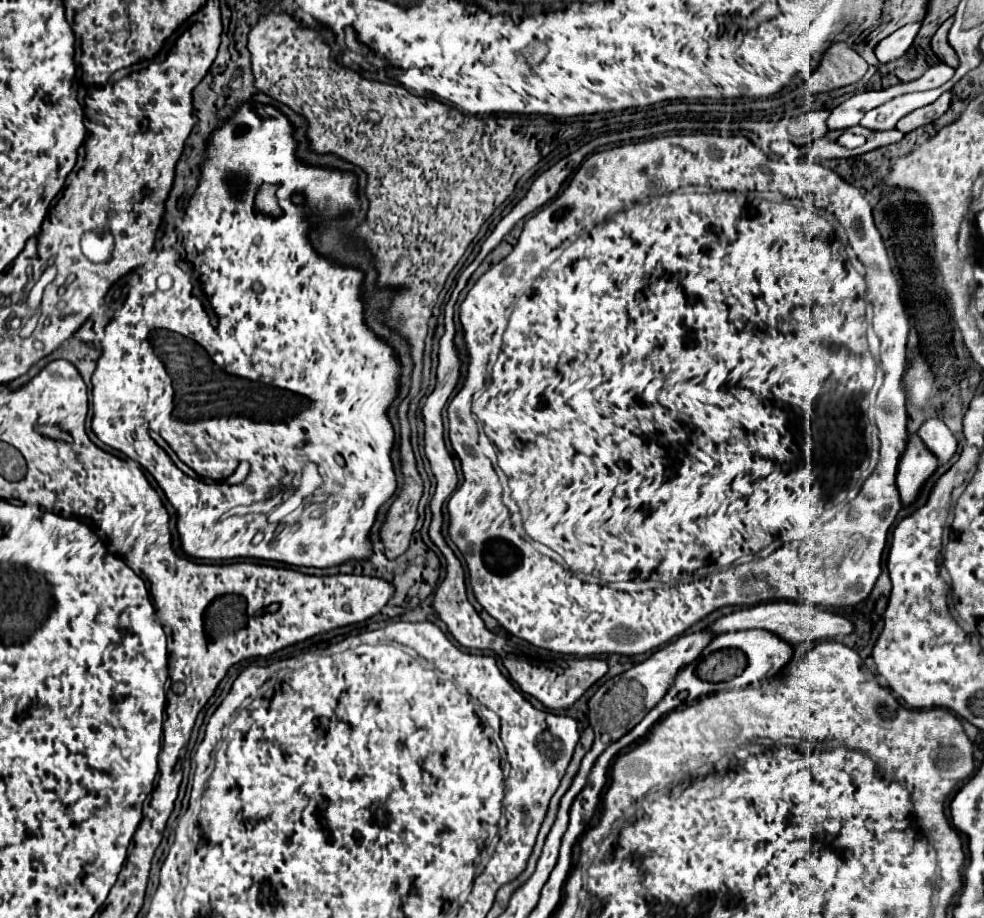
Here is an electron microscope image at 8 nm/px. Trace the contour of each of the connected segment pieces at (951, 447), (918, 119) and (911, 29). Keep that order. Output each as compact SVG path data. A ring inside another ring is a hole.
M939 418L925 420L917 434L923 438L925 446L937 456L939 464L947 462L957 450L957 438L949 432L949 428Z
M945 92L945 94L941 94L935 102L927 104L927 106L921 106L921 108L909 112L907 116L903 116L903 118L897 122L895 128L897 128L899 132L903 132L903 134L907 134L907 132L911 132L911 130L915 130L915 128L921 128L921 126L937 120L937 118L949 108L949 102L951 102L951 92Z
M905 24L903 28L895 30L893 34L889 34L887 38L883 38L877 46L875 46L875 56L881 64L887 64L891 60L897 60L899 56L903 56L907 52L907 48L913 44L917 32L919 32L919 24Z

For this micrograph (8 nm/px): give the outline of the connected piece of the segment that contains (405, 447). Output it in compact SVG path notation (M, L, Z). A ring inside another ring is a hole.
M401 418L401 462L403 462L403 476L405 476L405 488L401 492L401 496L391 504L389 512L387 512L387 520L381 528L381 542L385 544L385 556L389 560L395 560L397 556L401 556L407 546L409 546L409 540L413 536L413 530L415 530L415 524L417 524L417 504L421 500L421 494L423 494L423 480L417 472L417 464L415 464L415 456L413 456L413 450L411 450L411 442L409 442L409 422L407 418Z

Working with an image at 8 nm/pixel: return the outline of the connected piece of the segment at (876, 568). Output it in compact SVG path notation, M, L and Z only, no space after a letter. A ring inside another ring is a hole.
M695 132L693 134L658 135L653 139L640 140L637 143L622 143L614 148L595 152L593 156L589 156L581 164L581 168L577 170L577 174L573 176L569 186L563 190L563 194L559 198L555 198L551 204L547 204L545 208L541 208L537 214L533 214L525 222L525 228L523 228L523 232L519 236L519 242L513 248L513 252L501 264L491 266L477 280L477 284L469 290L467 298L461 304L459 320L463 324L465 344L467 344L467 352L469 352L469 372L467 372L465 386L449 402L449 408L447 408L449 438L451 438L453 450L459 456L461 468L463 468L463 484L451 494L449 504L447 504L447 510L449 510L449 534L451 534L451 540L457 544L457 548L463 552L463 556L467 560L471 586L473 586L473 592L475 592L479 604L495 620L499 620L499 624L505 630L509 630L511 634L531 642L533 646L539 646L539 648L545 648L545 650L551 650L551 652L561 652L561 654L575 654L575 656L609 654L609 652L627 654L627 656L643 654L643 652L649 652L653 648L659 648L659 646L667 644L671 638L683 634L691 624L699 622L701 618L705 618L707 614L711 614L713 610L723 608L723 606L753 606L753 604L769 602L769 600L793 600L793 602L797 600L797 602L807 602L811 606L817 606L817 608L829 612L827 606L857 604L857 602L861 602L861 600L865 600L869 596L869 592L871 592L871 588L873 588L873 584L875 584L875 580L877 580L877 576L881 572L879 564L881 564L881 554L883 554L883 548L885 548L887 532L889 532L891 524L895 522L897 512L901 510L901 498L899 498L899 492L897 492L897 486L895 486L895 472L897 472L899 454L903 452L905 440L907 440L907 428L905 428L907 412L905 412L905 392L903 392L903 386L901 386L901 376L903 376L905 366L907 366L907 362L905 362L905 344L907 344L907 332L909 332L909 320L907 320L907 314L905 314L905 308L903 308L903 302L901 302L902 286L899 284L902 284L902 282L893 276L894 267L889 261L885 244L883 244L883 240L881 240L881 236L879 236L879 232L877 232L877 228L873 224L873 216L871 216L871 206L874 207L879 198L881 198L881 190L871 190L871 194L866 194L865 198L863 198L863 194L853 184L843 180L833 170L827 170L827 168L823 167L821 164L823 160L819 160L819 162L811 160L809 158L809 144L796 146L785 140L774 140L770 144L770 151L770 154L763 154L757 146L753 146L741 134L721 136L713 133ZM797 198L803 200L807 206L797 206L793 202ZM830 216L837 218L836 220L839 220L839 224L843 226L848 239L846 243L837 238L834 227L827 222L827 218ZM876 427L879 428L880 446L879 449L871 449L875 439L877 442ZM859 450L861 450L861 462L867 458L867 454L868 457L871 456L871 460L878 460L879 462L877 462L877 468L873 470L873 474L863 482L861 492L853 500L843 499L843 488L849 486L849 480L851 480L853 472L859 468ZM485 546L487 546L487 560L495 562L495 564L503 562L503 566L487 566L487 562L483 561ZM643 570L653 570L653 572L651 572L651 576L643 580L640 577Z

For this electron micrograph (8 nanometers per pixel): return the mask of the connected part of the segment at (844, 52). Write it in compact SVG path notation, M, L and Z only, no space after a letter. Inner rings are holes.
M837 42L821 58L817 70L807 80L809 92L829 92L859 82L867 72L867 62L845 42Z

